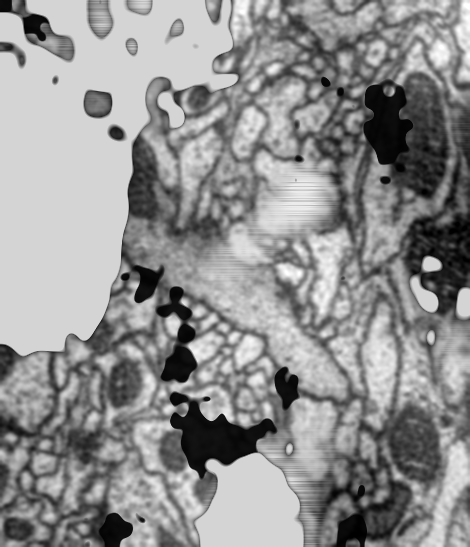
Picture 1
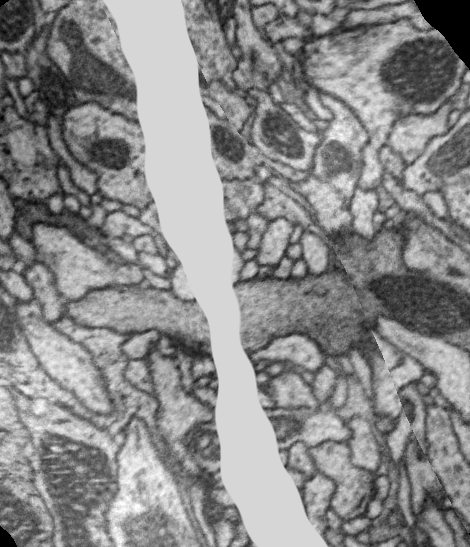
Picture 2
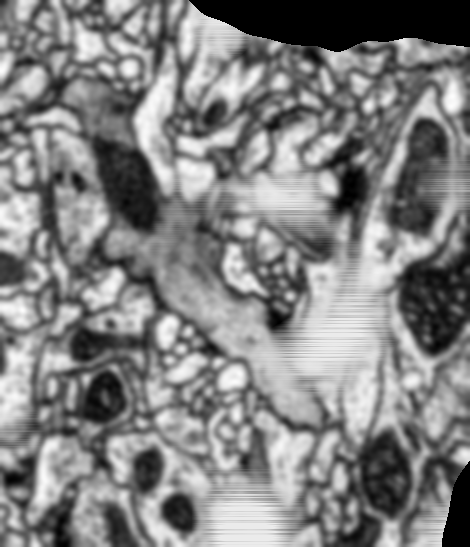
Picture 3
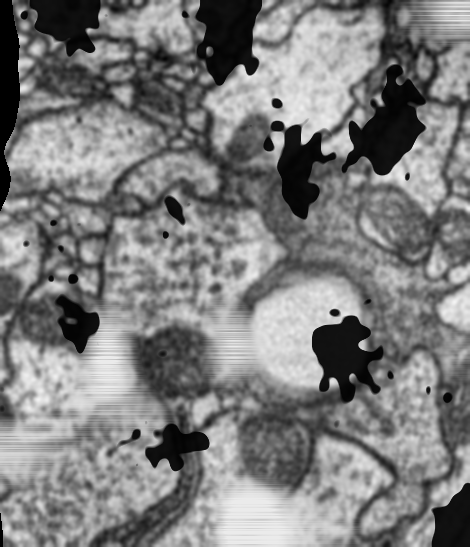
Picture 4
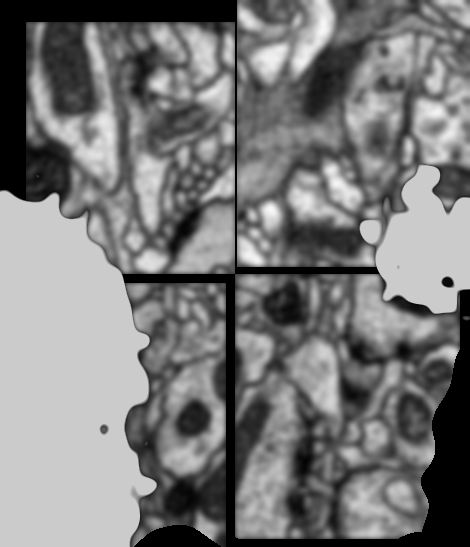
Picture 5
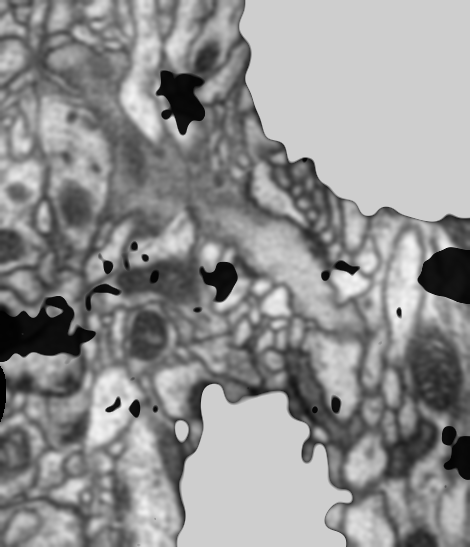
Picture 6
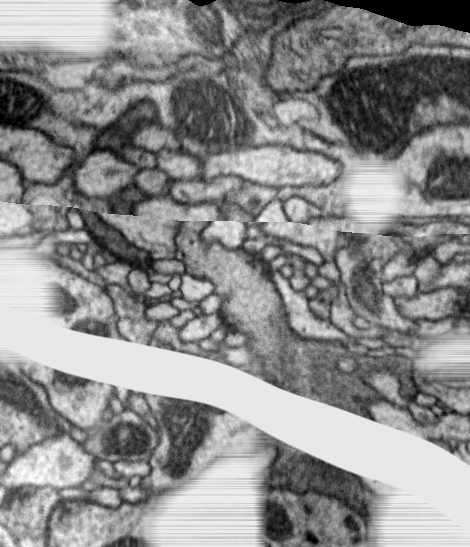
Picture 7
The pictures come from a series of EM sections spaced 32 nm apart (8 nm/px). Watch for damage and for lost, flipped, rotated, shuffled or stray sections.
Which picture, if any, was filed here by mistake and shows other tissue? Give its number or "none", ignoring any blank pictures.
4

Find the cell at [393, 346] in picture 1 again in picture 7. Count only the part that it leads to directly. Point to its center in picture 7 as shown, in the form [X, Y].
[277, 166]

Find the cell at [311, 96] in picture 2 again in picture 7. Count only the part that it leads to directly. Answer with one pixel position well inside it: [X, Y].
[136, 494]

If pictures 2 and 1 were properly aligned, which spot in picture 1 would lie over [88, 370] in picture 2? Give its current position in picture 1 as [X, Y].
[370, 335]

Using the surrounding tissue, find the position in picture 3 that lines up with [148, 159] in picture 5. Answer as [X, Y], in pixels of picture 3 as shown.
[326, 264]

